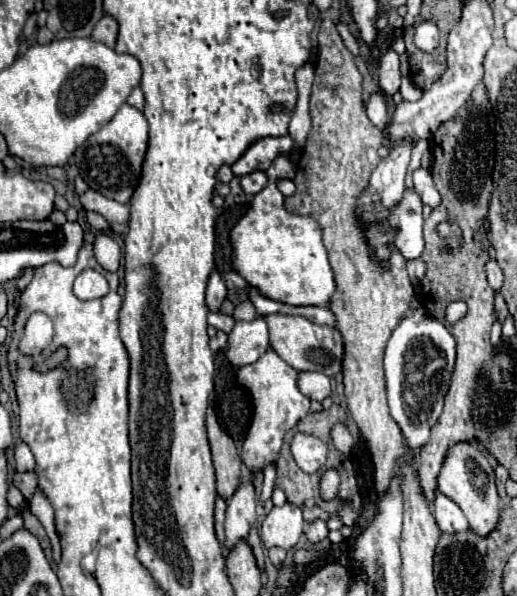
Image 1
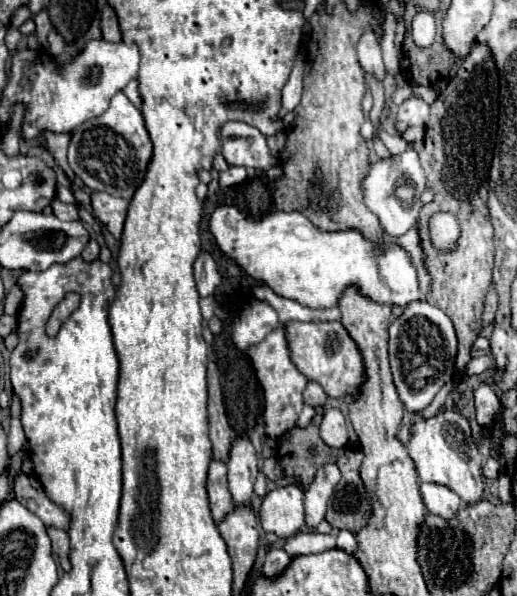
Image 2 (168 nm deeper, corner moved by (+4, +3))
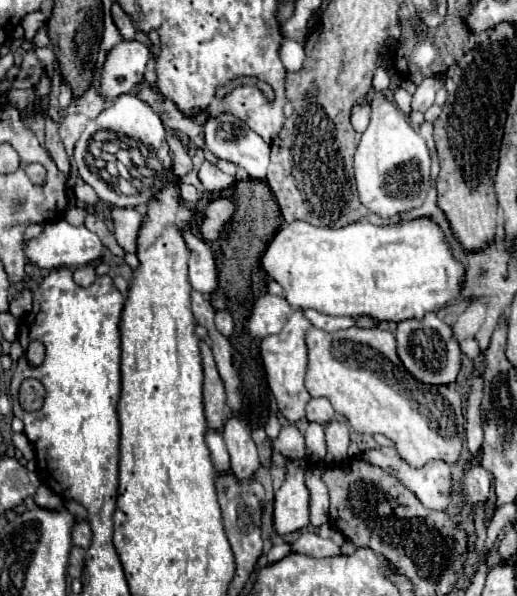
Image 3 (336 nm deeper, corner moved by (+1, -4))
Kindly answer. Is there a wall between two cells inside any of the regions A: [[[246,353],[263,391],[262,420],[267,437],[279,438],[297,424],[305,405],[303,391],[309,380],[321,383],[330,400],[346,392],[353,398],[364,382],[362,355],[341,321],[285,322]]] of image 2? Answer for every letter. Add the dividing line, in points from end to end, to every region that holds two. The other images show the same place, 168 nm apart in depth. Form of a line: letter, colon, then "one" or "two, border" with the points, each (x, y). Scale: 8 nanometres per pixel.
A: two, border (283, 326), (289, 357), (293, 365), (308, 380)

